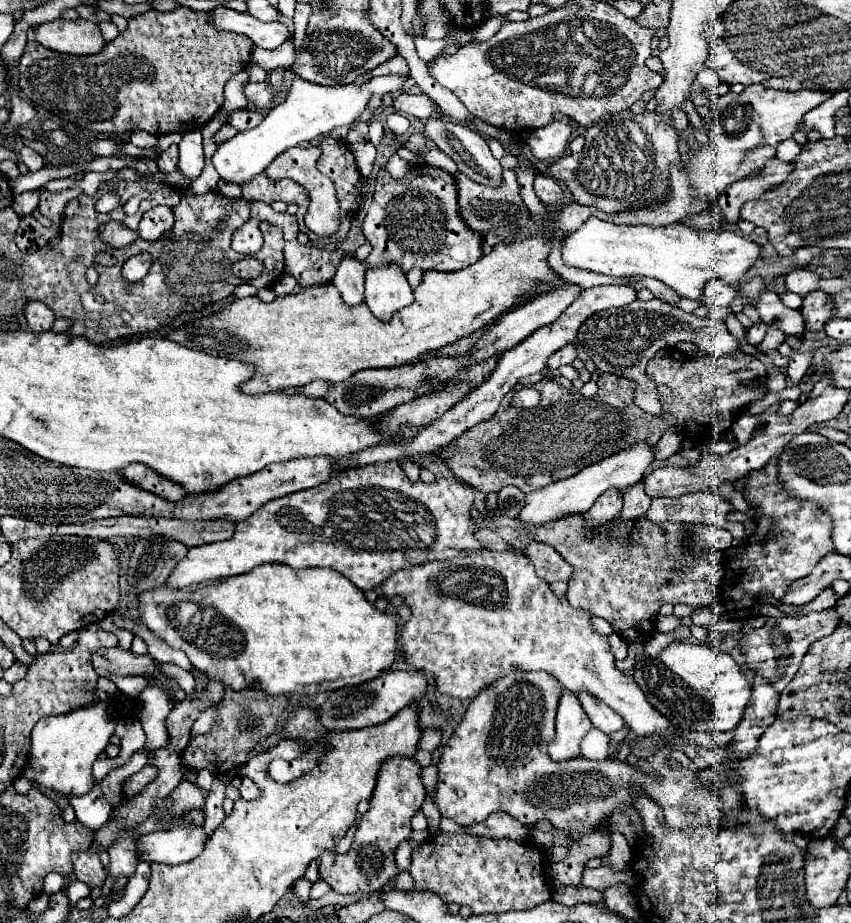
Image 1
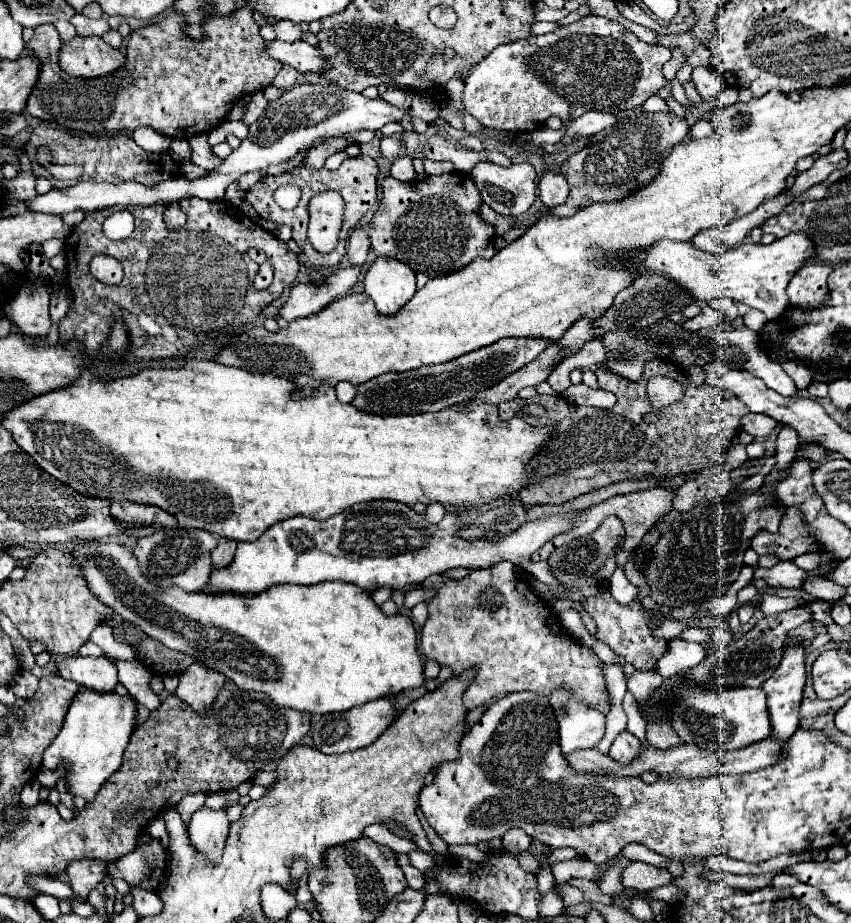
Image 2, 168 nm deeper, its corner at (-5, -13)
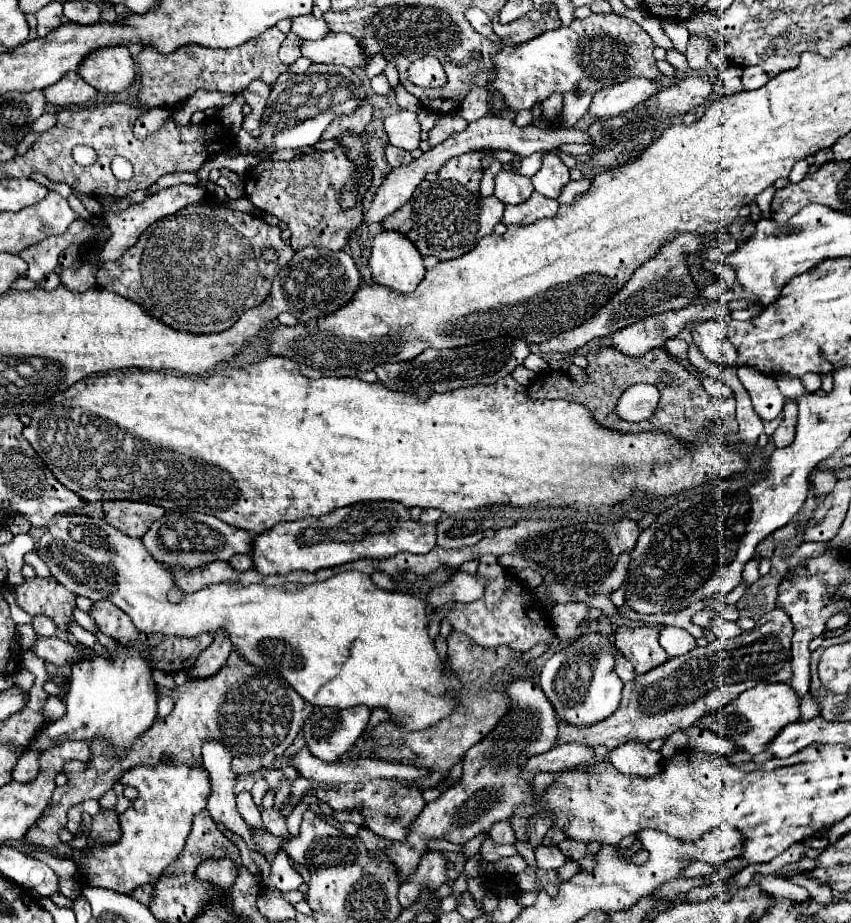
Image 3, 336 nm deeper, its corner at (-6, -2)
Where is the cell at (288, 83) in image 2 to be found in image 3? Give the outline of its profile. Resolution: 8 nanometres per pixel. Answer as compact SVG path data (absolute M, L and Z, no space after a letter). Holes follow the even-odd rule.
M288 33L282 47L280 47L280 61L284 61L286 65L292 65L302 53L300 53L300 37L296 33Z

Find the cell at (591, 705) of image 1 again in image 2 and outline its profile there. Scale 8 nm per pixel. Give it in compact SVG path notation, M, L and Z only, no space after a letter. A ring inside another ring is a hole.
M623 730L615 738L615 742L613 742L611 750L609 750L609 756L613 760L617 760L617 762L627 764L627 762L631 762L635 758L635 754L639 754L639 750L641 750L641 742L633 734L629 734L627 730Z

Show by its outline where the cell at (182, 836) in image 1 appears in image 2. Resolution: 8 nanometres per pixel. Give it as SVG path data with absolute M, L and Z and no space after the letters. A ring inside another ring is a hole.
M201 808L193 814L189 822L189 838L193 840L193 848L203 854L207 864L217 866L223 856L223 840L229 832L229 820L225 810L209 810Z

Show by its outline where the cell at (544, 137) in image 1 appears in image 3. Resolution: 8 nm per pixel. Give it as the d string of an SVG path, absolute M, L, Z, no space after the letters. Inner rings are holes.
M646 77L626 79L598 91L590 105L590 113L594 117L616 117L650 99L656 91L660 91L660 81L650 81Z

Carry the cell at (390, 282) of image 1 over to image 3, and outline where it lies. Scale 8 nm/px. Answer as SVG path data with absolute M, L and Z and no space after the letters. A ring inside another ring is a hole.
M382 231L374 237L372 251L370 251L370 269L372 269L374 281L378 285L386 285L386 287L392 287L394 291L402 291L402 293L414 291L426 273L424 257L416 249L416 245L398 231Z

